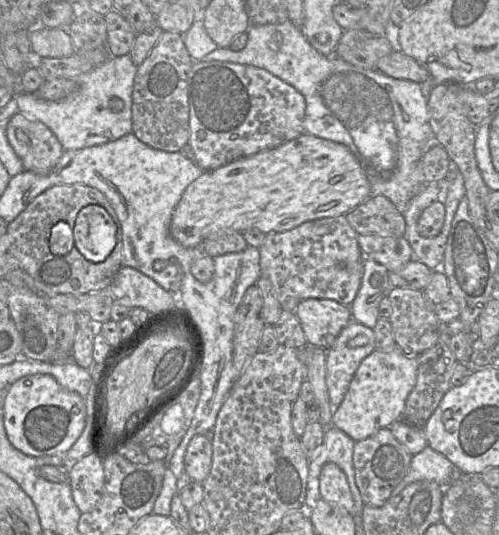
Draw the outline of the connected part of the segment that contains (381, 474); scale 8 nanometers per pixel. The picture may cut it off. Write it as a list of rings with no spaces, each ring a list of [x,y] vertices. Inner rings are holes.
[[[389,427],[380,429],[374,435],[359,440],[354,445],[353,465],[355,481],[363,503],[380,507],[392,496],[394,488],[407,475],[412,456],[394,437]]]

